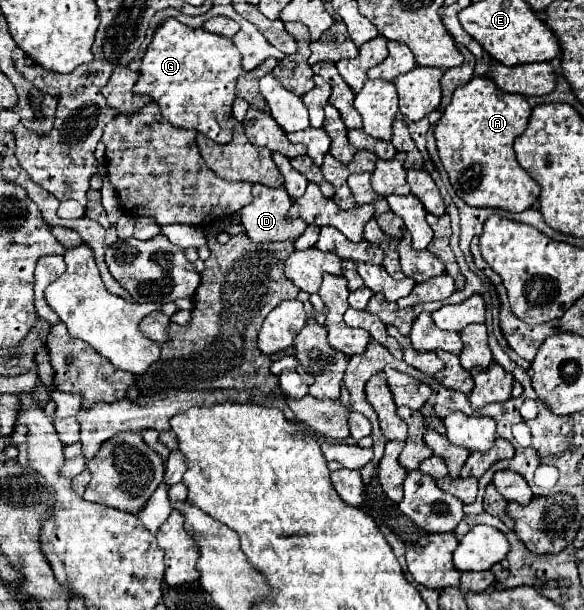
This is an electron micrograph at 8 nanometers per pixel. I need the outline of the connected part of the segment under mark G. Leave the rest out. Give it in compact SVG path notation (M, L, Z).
M167 18L155 30L145 50L133 92L157 102L163 118L171 126L193 128L215 144L227 144L233 130L229 118L235 100L235 82L241 74L241 54L229 38L205 32L203 28L189 28L175 18Z

